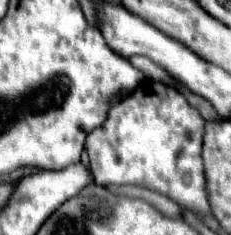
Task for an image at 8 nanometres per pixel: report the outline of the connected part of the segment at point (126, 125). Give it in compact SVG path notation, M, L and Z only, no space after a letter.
M144 80L126 100L112 106L102 126L90 132L86 138L86 152L90 156L94 180L98 178L96 184L136 184L176 200L186 210L208 216L212 212L204 190L204 168L200 158L202 136L204 118L176 88Z

